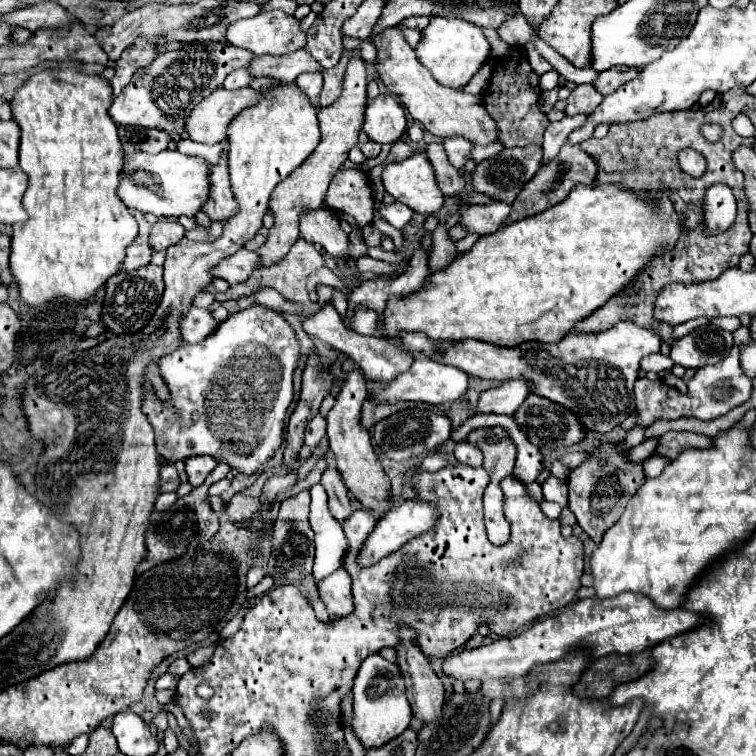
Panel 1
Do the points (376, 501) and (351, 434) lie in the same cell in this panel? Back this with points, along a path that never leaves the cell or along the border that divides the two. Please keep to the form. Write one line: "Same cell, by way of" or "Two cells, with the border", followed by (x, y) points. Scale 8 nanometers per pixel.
Same cell, by way of (372, 501), (357, 491)

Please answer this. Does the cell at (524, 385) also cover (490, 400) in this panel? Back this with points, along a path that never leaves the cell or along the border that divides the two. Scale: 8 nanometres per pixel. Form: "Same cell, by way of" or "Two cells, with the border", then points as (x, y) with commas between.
Same cell, by way of (507, 403)

